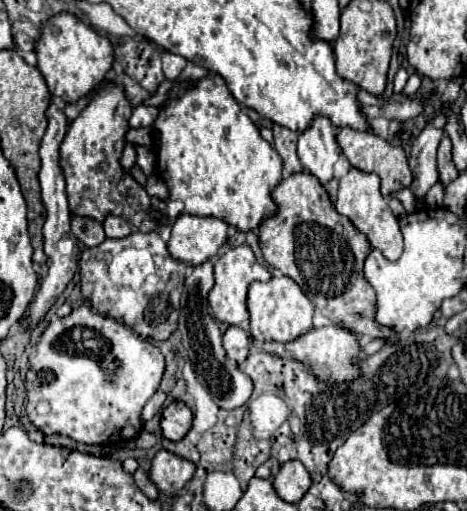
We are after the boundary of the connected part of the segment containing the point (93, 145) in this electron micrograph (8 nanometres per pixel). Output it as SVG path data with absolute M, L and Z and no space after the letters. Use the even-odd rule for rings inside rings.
M108 84L68 126L68 132L60 144L60 168L66 180L72 216L94 218L102 224L108 216L120 216L124 220L130 220L136 210L146 214L152 208L152 198L146 194L146 188L120 166L120 156L126 146L126 132L130 128L130 114L132 108L124 96L124 90ZM102 162L108 164L108 170L100 170Z

